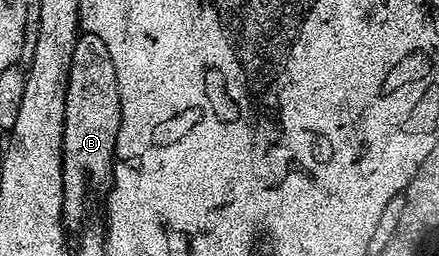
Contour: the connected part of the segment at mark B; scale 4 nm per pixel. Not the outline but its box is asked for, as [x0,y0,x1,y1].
[64,33,122,227]

